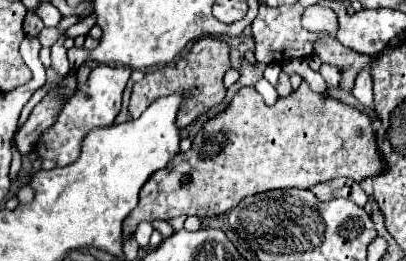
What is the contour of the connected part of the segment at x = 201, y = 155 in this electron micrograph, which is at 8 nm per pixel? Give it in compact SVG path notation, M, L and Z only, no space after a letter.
M306 81L300 83L288 97L278 97L270 107L264 103L254 87L242 87L232 97L230 105L216 117L204 121L202 131L192 139L192 147L186 153L178 153L170 165L154 173L150 181L140 191L140 201L136 209L124 221L124 237L136 231L140 221L172 219L178 215L198 215L214 217L234 209L244 197L272 191L272 189L310 189L316 183L332 181L336 177L346 177L352 181L362 181L366 177L376 177L386 171L386 161L378 153L376 137L372 129L372 119L366 113L334 99L314 93Z

